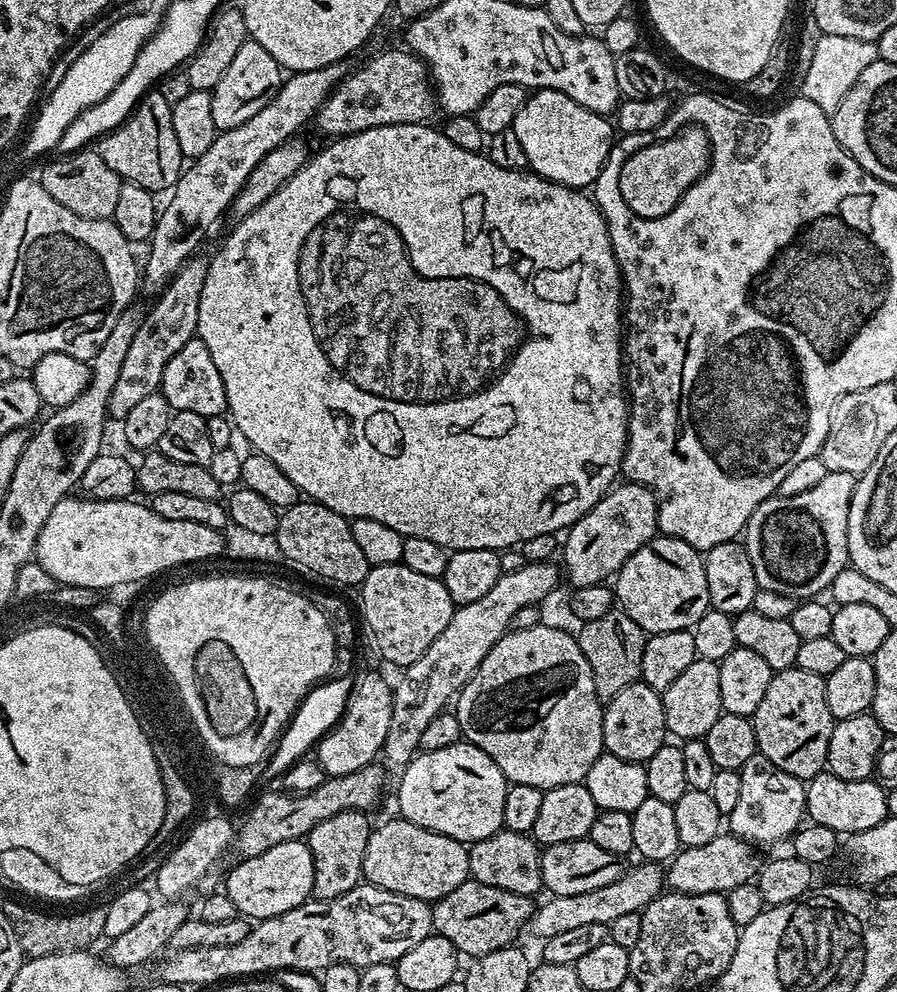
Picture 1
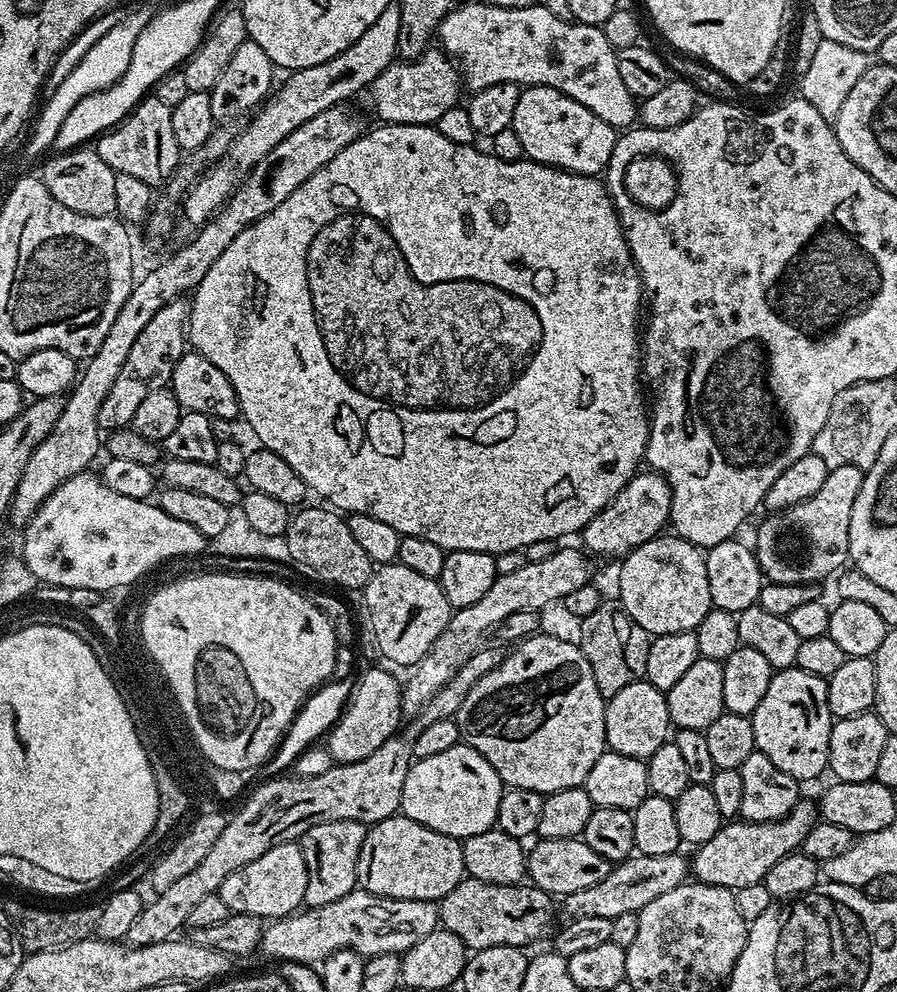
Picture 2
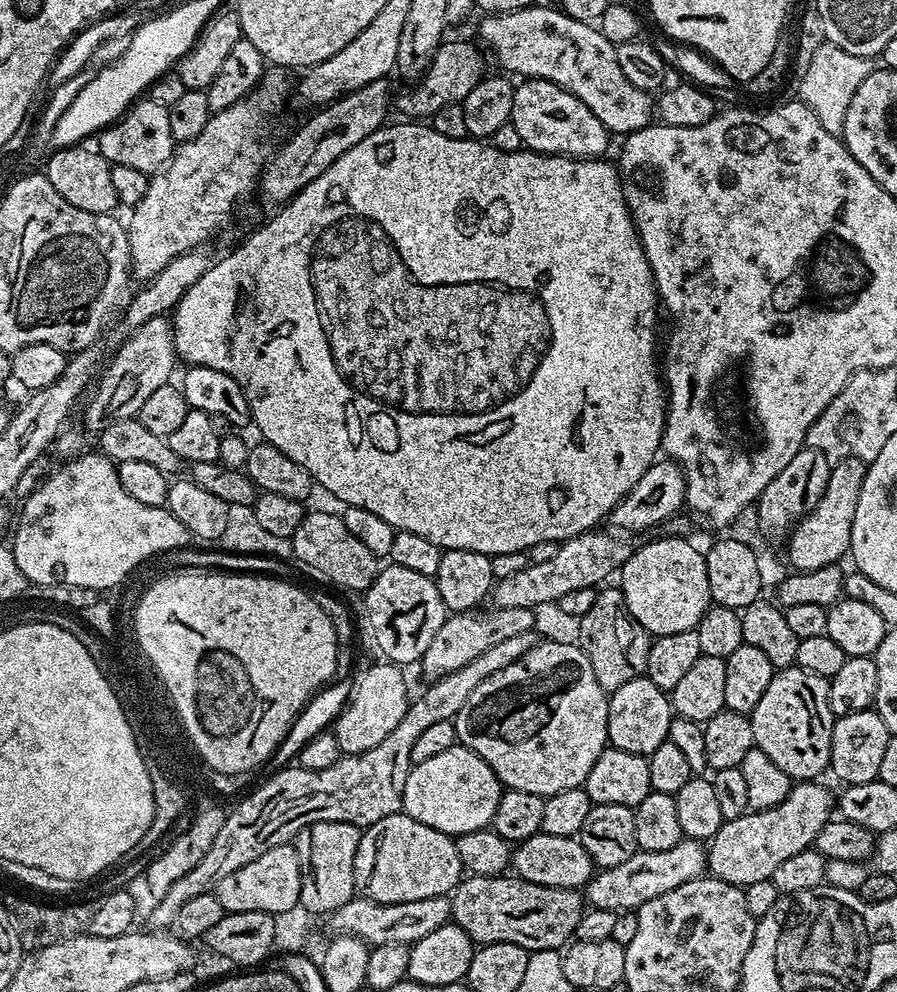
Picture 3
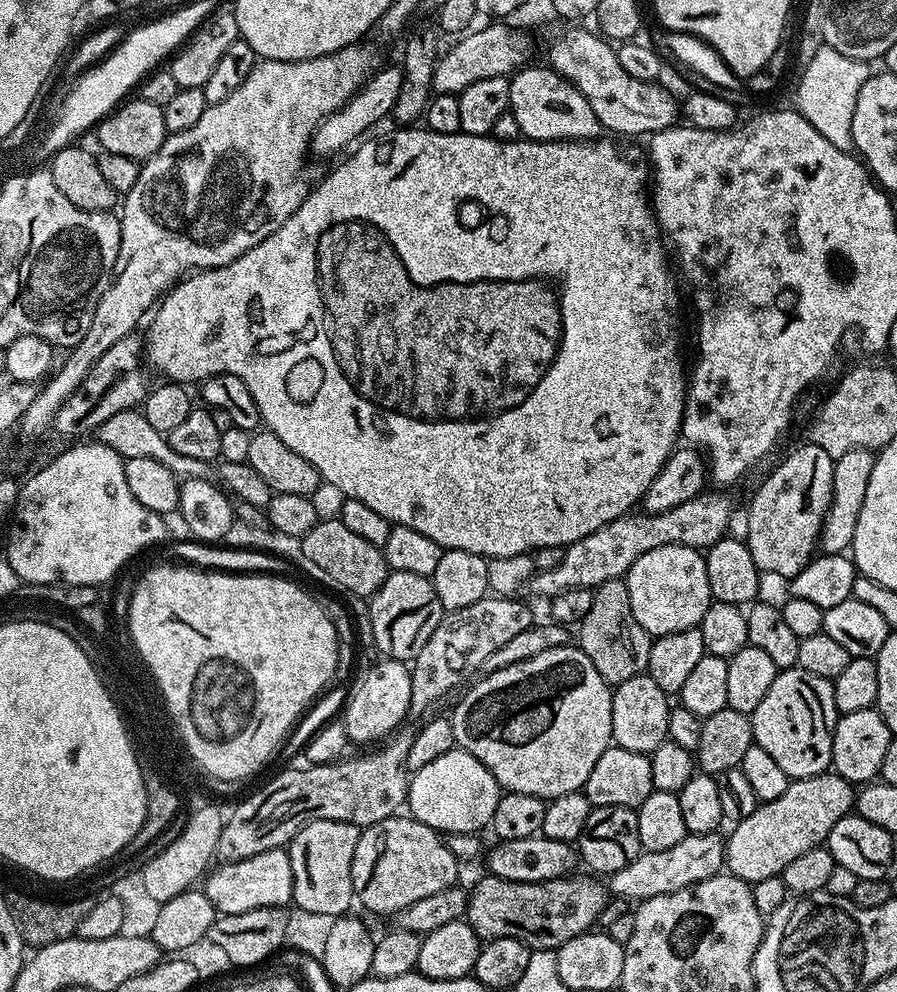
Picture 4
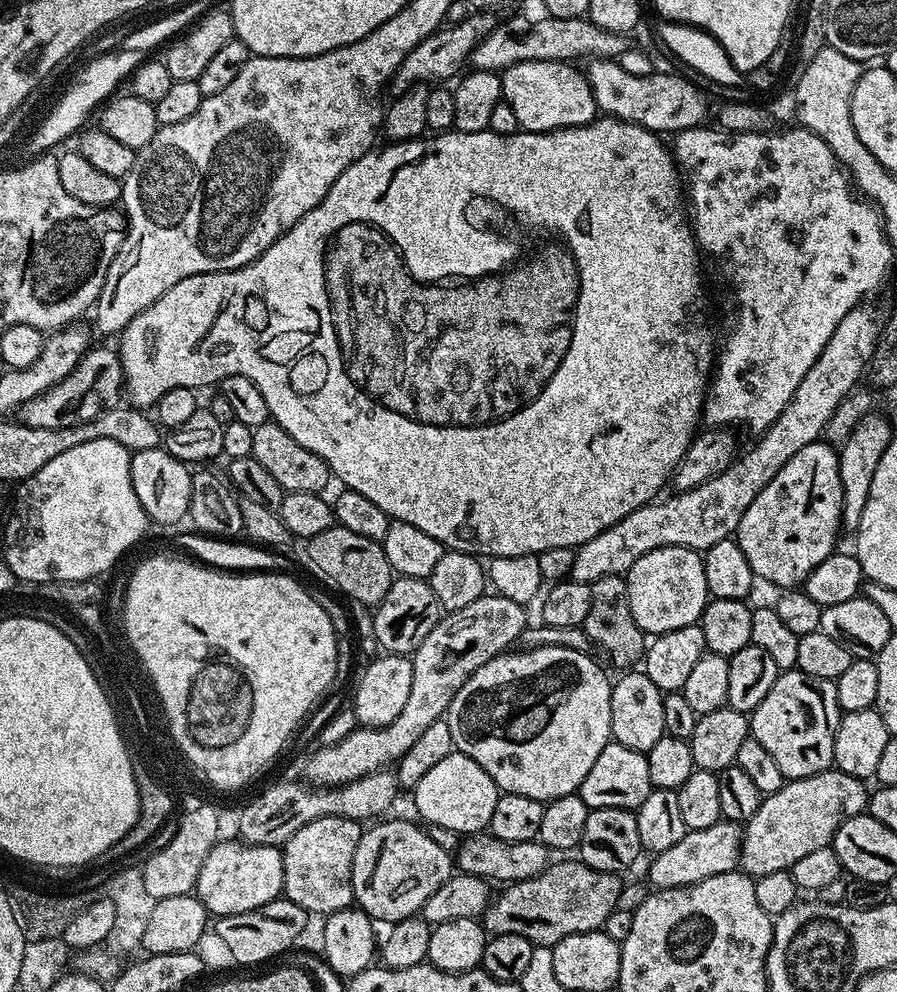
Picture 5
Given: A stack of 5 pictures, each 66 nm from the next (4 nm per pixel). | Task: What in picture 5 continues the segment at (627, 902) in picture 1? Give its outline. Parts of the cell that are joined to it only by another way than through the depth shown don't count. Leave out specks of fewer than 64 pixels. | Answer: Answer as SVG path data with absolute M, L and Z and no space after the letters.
M723 818L714 826L706 826L706 830L687 831L681 840L670 846L670 850L662 850L651 857L652 865L648 868L647 883L656 890L681 888L694 882L702 882L706 878L714 878L714 874L735 872L740 862L741 839L741 825Z

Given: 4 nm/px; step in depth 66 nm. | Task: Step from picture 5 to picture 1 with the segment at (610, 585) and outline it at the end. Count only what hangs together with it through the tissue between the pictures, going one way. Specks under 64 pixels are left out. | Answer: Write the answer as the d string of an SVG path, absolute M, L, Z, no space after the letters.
M622 610L602 614L602 618L594 618L594 622L584 622L578 639L586 662L590 662L590 674L594 674L594 690L601 702L612 700L614 694L640 680L642 650L646 650L648 636L642 626L638 626L638 622L634 622L634 618Z

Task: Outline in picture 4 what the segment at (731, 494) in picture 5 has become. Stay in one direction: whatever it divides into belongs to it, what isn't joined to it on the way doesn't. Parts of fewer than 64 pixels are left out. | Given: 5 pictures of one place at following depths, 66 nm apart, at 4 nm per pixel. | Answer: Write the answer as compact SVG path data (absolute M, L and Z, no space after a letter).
M705 490L699 496L690 498L690 502L682 502L682 506L674 506L665 512L641 511L640 516L629 514L619 516L614 522L603 524L594 534L586 534L578 542L567 545L564 549L564 557L558 566L553 569L542 569L530 581L530 592L533 597L551 598L562 594L567 588L590 588L595 589L607 580L619 580L627 577L630 566L642 558L642 554L650 554L650 550L658 550L658 546L667 544L681 544L687 548L707 550L713 544L725 539L728 523L732 520L732 500L724 490Z

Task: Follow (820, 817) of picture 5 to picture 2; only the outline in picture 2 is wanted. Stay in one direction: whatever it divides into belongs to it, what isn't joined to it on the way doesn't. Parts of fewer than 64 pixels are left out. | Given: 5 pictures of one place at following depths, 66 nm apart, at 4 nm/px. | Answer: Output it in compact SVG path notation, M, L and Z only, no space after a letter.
M801 798L790 810L790 814L786 814L780 820L775 820L774 822L762 822L759 824L758 822L750 822L739 818L733 819L731 822L725 823L718 830L718 834L714 834L714 838L710 838L710 842L701 844L695 849L696 857L691 857L690 860L691 875L699 883L722 886L733 890L742 886L761 883L766 870L770 870L770 866L774 866L774 862L778 862L778 858L786 858L788 852L797 851L801 847L806 834L809 834L816 823L818 823L818 808L813 801L811 804L808 798Z

